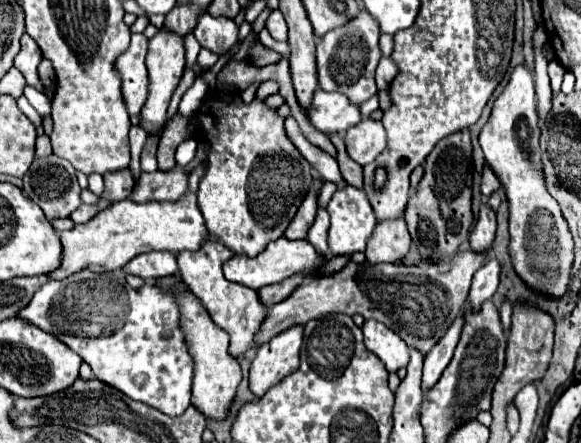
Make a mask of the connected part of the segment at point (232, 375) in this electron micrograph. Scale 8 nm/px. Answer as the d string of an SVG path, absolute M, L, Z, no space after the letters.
M178 275L172 277L164 277L156 281L156 287L168 295L172 295L178 303L180 309L180 327L186 335L186 343L188 343L188 351L194 359L194 377L192 377L192 405L198 407L206 417L212 419L224 419L230 407L230 401L234 399L236 387L242 379L242 371L238 365L238 359L232 357L228 353L228 335L224 329L220 329L212 317L208 315L208 311L202 307L200 299L184 289L184 291L176 291L178 287L182 287L184 281Z

